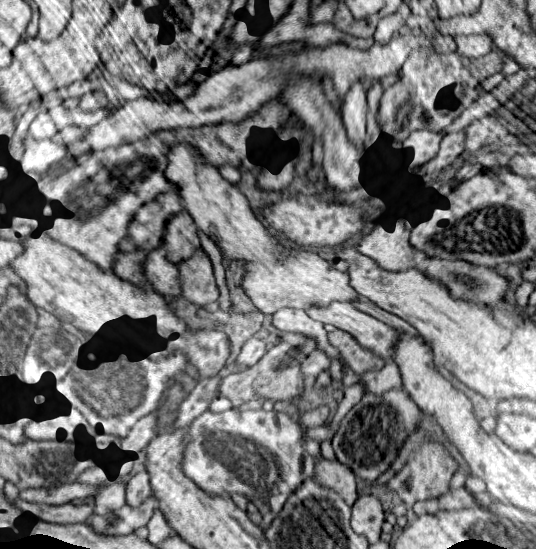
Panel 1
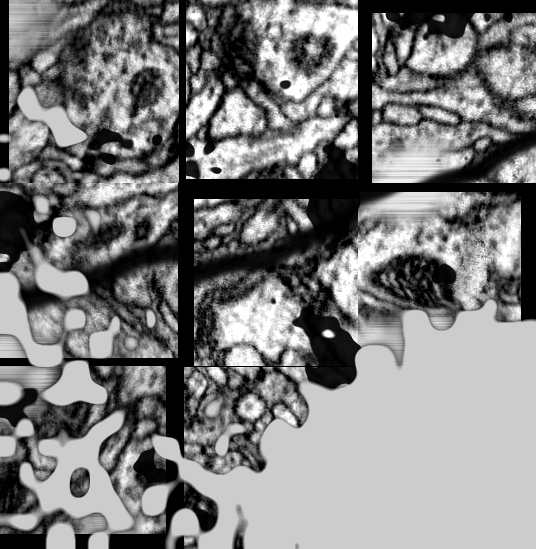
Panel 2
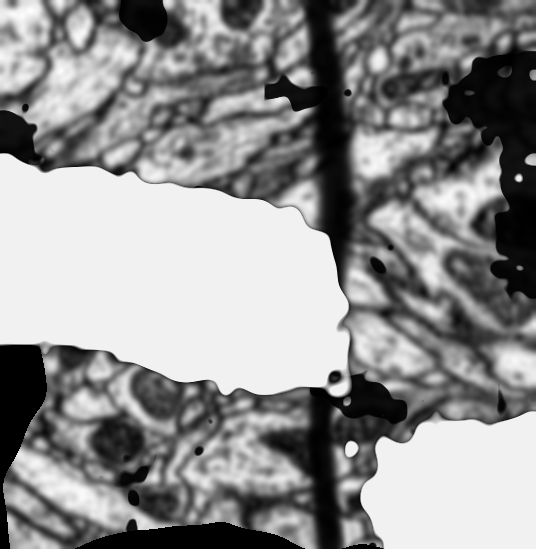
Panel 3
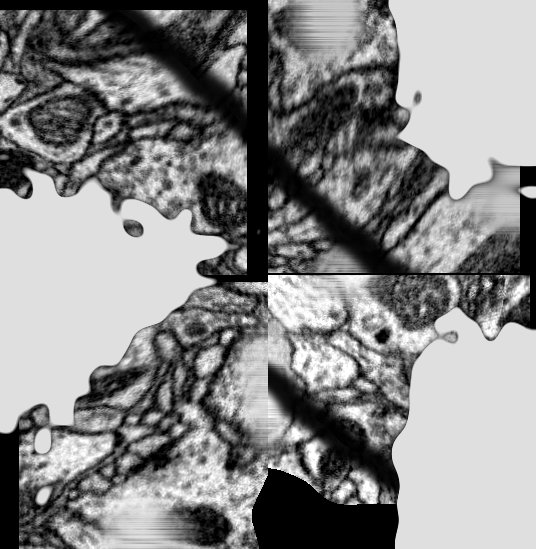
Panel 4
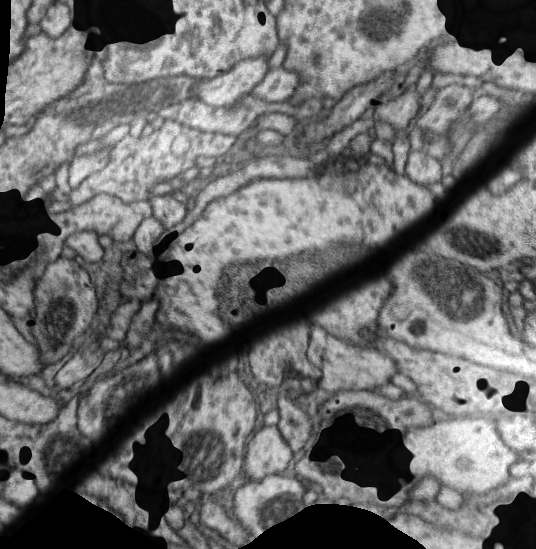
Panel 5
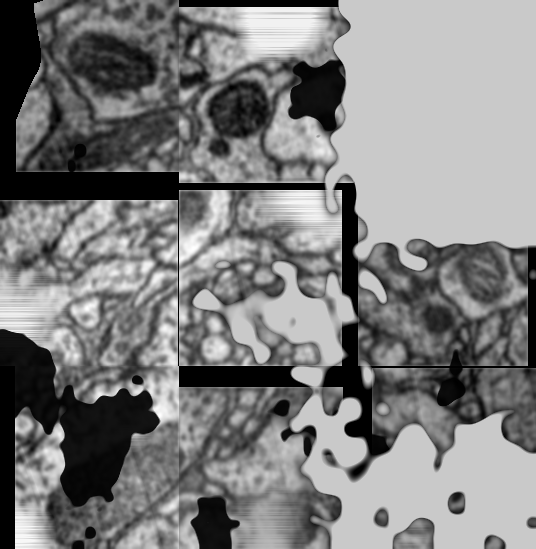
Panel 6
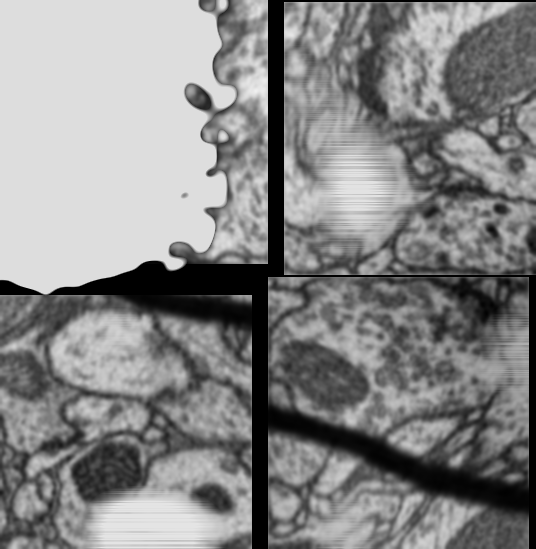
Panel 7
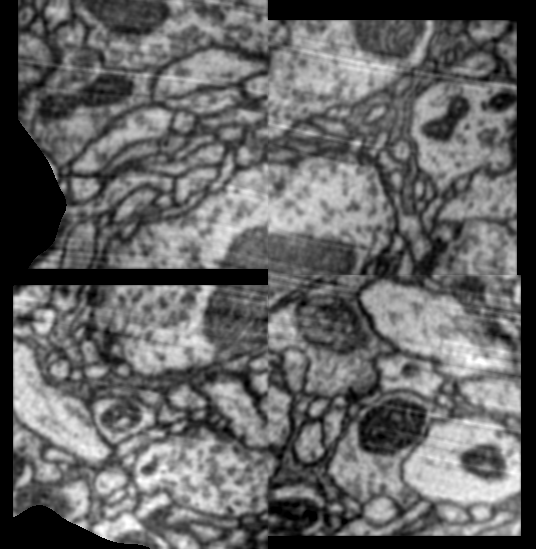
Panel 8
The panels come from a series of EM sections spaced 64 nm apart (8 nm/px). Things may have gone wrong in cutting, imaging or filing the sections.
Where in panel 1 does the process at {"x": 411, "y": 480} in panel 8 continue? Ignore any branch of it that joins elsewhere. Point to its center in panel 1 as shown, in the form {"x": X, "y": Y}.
{"x": 524, "y": 433}

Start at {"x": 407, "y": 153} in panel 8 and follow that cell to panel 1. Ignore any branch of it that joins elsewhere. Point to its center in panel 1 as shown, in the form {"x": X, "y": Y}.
{"x": 420, "y": 149}

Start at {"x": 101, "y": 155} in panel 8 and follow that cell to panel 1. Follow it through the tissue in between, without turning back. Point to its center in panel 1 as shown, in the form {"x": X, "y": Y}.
{"x": 37, "y": 156}

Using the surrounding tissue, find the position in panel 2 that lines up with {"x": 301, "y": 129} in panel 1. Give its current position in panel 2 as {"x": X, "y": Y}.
{"x": 269, "y": 207}

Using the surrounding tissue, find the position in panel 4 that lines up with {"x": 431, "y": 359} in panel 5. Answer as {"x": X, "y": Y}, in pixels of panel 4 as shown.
{"x": 394, "y": 363}

